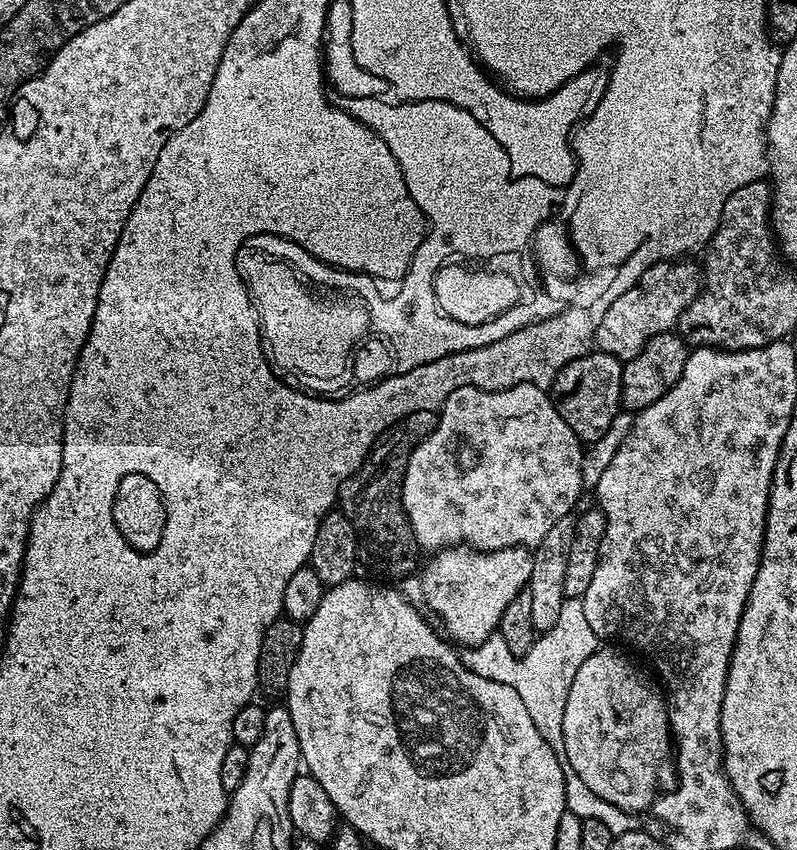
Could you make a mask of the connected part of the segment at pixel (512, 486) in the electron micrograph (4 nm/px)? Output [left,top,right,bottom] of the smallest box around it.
[400,384,585,554]

